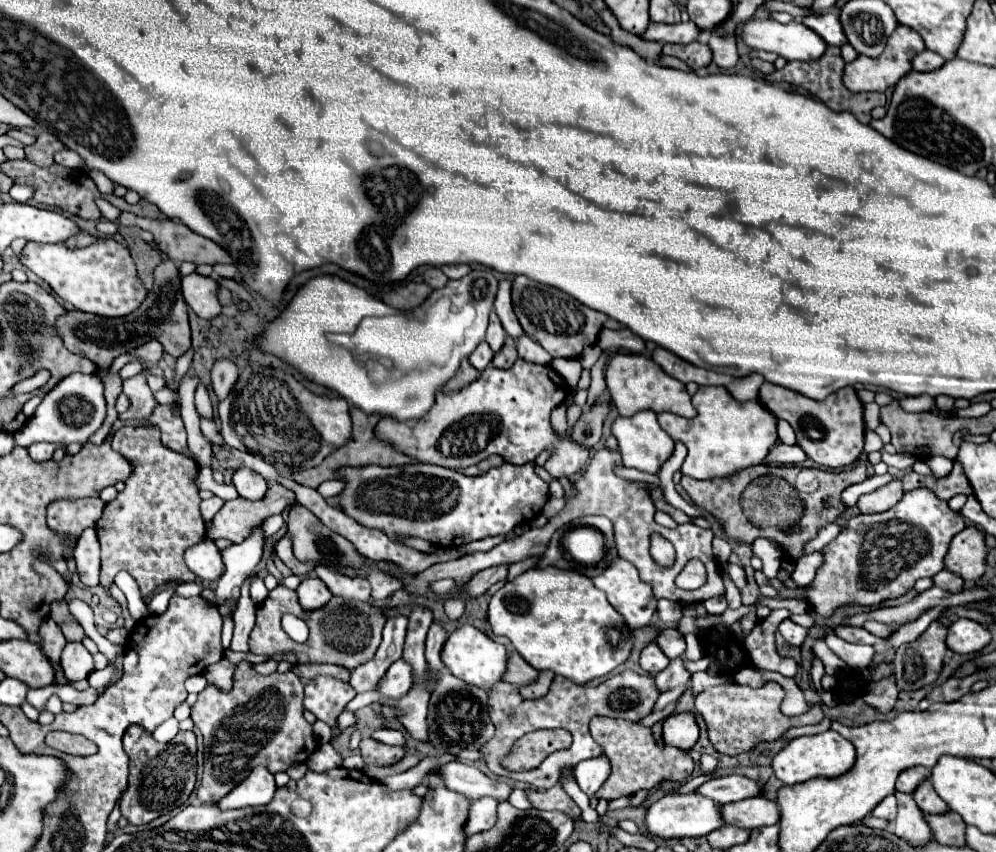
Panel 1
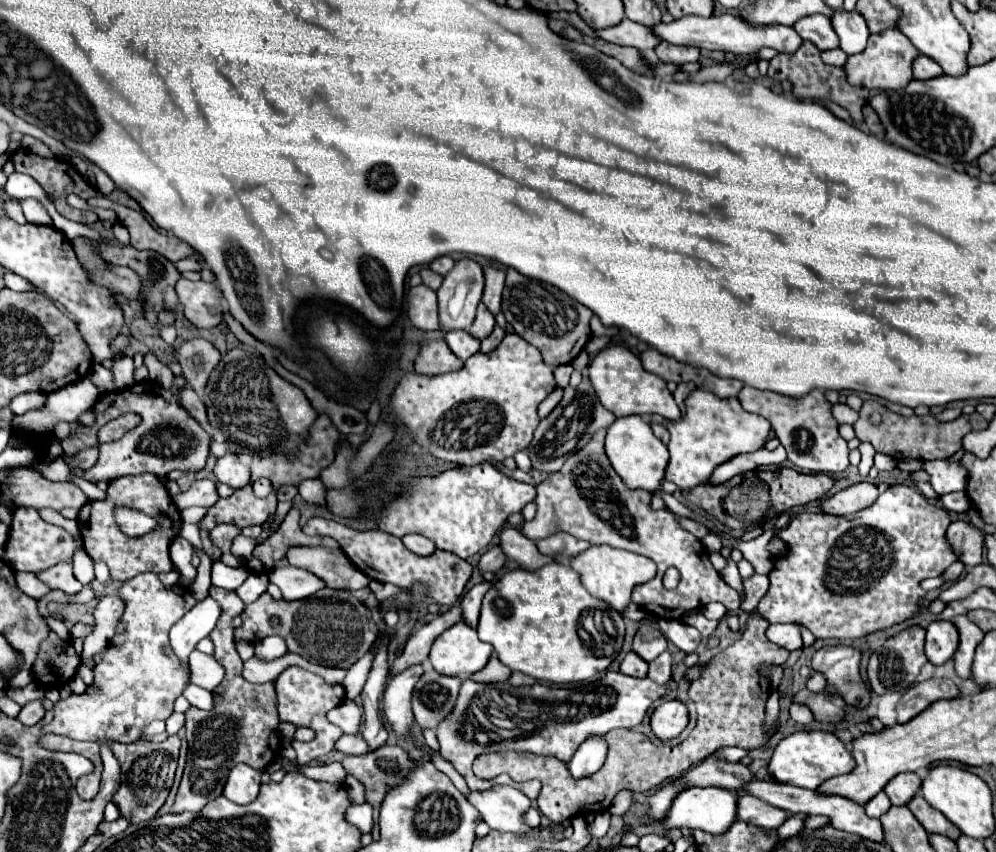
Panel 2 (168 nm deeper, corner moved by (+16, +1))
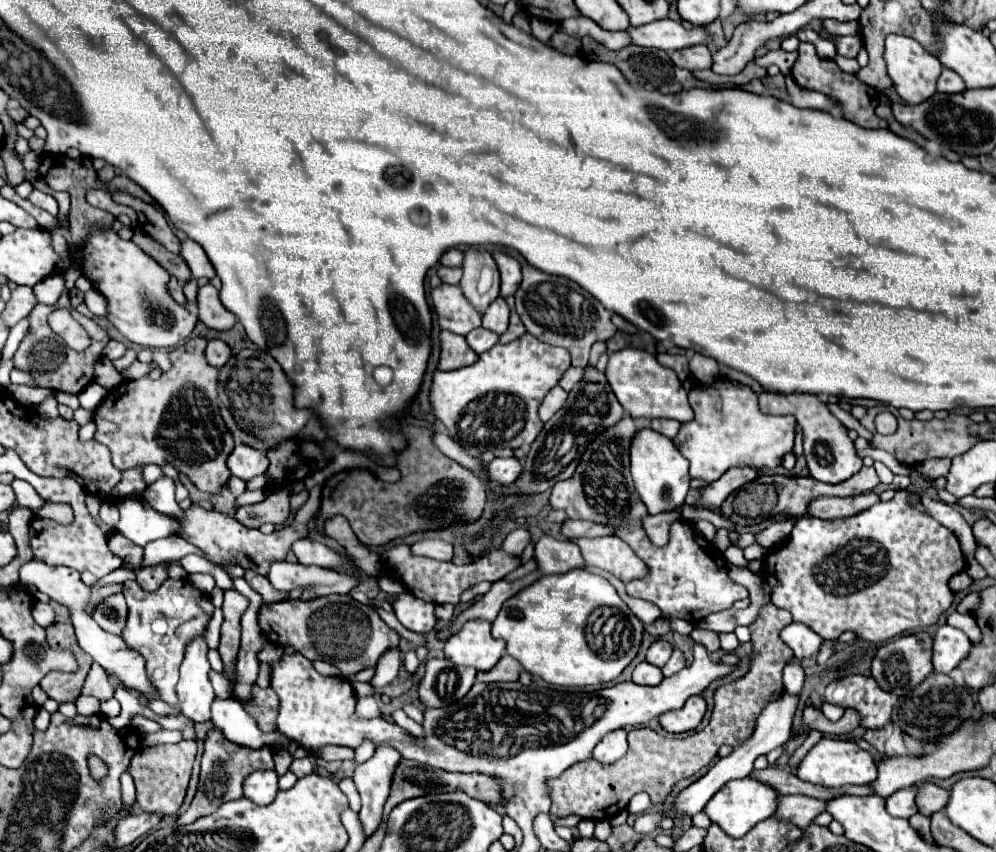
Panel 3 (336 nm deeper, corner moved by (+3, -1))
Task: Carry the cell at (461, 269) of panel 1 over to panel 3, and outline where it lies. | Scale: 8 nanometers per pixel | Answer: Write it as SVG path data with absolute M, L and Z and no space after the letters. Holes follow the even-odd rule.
M449 248L449 250L445 250L445 254L441 256L439 262L441 262L443 266L461 266L461 262L463 262L463 252L457 250L457 248Z

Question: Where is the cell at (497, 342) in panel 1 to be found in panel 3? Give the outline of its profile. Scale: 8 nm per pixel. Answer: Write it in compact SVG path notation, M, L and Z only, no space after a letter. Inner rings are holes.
M499 296L495 302L491 302L487 312L483 314L483 326L487 330L497 332L497 334L503 334L507 330L507 326L509 326L509 306L505 304L503 296Z

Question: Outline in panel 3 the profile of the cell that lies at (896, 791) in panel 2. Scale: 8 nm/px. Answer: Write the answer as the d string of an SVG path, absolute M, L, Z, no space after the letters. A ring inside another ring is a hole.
M927 782L925 786L917 788L917 808L925 816L931 816L931 814L943 810L947 802L949 802L949 792L935 784Z

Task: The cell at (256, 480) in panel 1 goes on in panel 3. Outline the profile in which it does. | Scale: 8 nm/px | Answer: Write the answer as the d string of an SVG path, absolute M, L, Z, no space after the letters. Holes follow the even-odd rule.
M239 444L227 458L227 466L233 476L237 476L241 480L251 480L253 476L267 472L269 460L267 460L265 452L245 446L245 444Z

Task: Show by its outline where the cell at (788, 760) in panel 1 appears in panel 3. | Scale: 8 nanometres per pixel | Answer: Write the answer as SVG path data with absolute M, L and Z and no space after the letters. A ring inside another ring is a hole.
M821 738L803 758L795 774L811 784L821 786L843 786L843 784L871 784L877 778L877 764L873 756L865 750L861 750L855 742L849 740L831 740Z

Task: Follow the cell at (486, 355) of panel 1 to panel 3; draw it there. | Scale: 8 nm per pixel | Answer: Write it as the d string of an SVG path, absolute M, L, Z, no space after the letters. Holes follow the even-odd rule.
M481 326L481 328L471 330L465 338L467 338L467 344L469 344L477 354L487 352L487 350L489 350L489 348L493 348L493 346L497 344L497 340L499 340L499 336L497 336L495 332L485 330L483 326Z

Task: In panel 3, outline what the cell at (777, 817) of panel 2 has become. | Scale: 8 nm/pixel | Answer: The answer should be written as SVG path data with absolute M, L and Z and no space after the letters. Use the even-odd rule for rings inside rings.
M781 796L775 816L793 822L799 828L807 828L821 812L825 812L823 800L813 800L809 796Z

